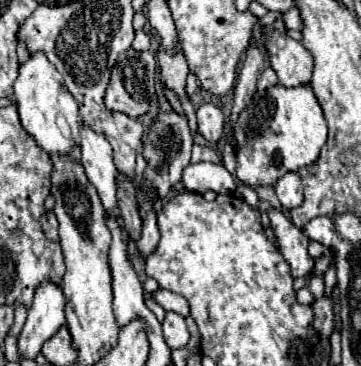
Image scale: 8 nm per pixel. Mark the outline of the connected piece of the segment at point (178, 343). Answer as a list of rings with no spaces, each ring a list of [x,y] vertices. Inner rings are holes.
[[[167,312],[165,320],[163,320],[163,336],[171,350],[185,348],[189,342],[189,330],[185,326],[185,318],[175,312]]]

